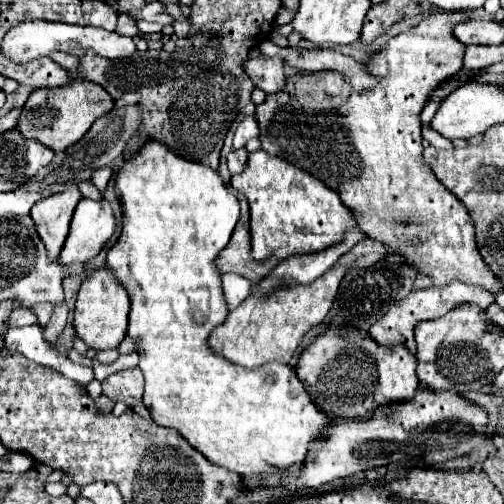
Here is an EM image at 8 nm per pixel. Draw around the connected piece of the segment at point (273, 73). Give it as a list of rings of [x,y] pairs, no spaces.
[[[260,53],[258,57],[244,61],[244,71],[264,93],[278,93],[280,89],[284,89],[286,75],[282,57],[268,57]]]

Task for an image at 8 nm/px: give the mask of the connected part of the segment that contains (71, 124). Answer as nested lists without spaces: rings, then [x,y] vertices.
[[[70,81],[62,87],[46,87],[32,91],[16,127],[26,139],[36,139],[52,151],[64,151],[76,141],[80,141],[88,133],[92,123],[112,111],[112,107],[114,99],[100,85],[90,81]]]

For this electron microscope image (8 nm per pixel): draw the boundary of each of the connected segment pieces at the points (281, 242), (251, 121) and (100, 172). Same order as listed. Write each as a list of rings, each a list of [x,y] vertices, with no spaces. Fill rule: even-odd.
[[[262,149],[248,153],[244,171],[232,175],[230,185],[242,191],[250,203],[252,257],[258,261],[270,255],[288,259],[292,255],[320,251],[338,243],[346,229],[356,225],[336,191],[304,173],[300,167],[294,167],[280,157],[272,157]]]
[[[248,115],[244,117],[240,123],[238,123],[238,129],[236,129],[236,135],[234,135],[234,149],[238,147],[244,147],[248,139],[256,137],[260,133],[260,127],[258,127],[258,121],[254,115]]]
[[[100,167],[100,169],[96,169],[96,173],[92,173],[92,183],[100,189],[100,193],[104,193],[110,177],[112,177],[112,169],[110,167]]]

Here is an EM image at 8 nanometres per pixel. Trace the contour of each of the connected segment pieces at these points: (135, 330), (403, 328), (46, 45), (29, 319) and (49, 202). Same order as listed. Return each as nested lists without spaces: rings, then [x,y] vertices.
[[[148,141],[138,155],[120,167],[116,193],[120,195],[124,221],[122,235],[108,251],[106,265],[130,295],[128,337],[136,343],[134,351],[140,355],[138,369],[146,379],[142,401],[154,423],[176,429],[212,463],[242,477],[256,473],[296,473],[304,463],[310,441],[320,437],[328,425],[328,417],[312,403],[290,365],[270,361],[260,369],[244,369],[224,361],[208,345],[210,331],[224,323],[228,315],[220,285],[222,275],[214,261],[228,245],[238,223],[238,199],[224,187],[216,171],[178,157],[158,141]]]
[[[452,281],[444,287],[430,287],[430,289],[418,289],[408,293],[402,301],[394,303],[388,313],[384,313],[372,327],[370,327],[370,335],[380,343],[380,345],[396,345],[396,343],[404,343],[408,347],[410,353],[416,353],[416,341],[414,341],[414,327],[420,321],[426,319],[436,319],[446,315],[450,309],[454,309],[460,303],[476,303],[482,309],[488,309],[494,303],[496,295],[488,293],[484,287],[480,285],[466,285],[462,281]]]
[[[26,21],[24,25],[16,25],[4,35],[2,41],[2,53],[16,63],[28,63],[36,57],[48,55],[50,51],[64,51],[80,57],[90,49],[108,59],[124,59],[130,57],[136,47],[130,37],[122,37],[114,31],[88,27],[88,25],[68,25],[68,23],[48,23],[48,21]]]
[[[24,307],[14,309],[8,319],[8,327],[22,327],[22,325],[34,325],[34,323],[36,323],[36,315]]]
[[[72,189],[72,191],[52,195],[44,201],[38,201],[30,211],[36,231],[42,239],[42,243],[46,245],[48,261],[52,261],[52,263],[56,263],[60,257],[60,251],[62,251],[64,241],[70,231],[72,213],[80,199],[82,199],[80,191]]]

